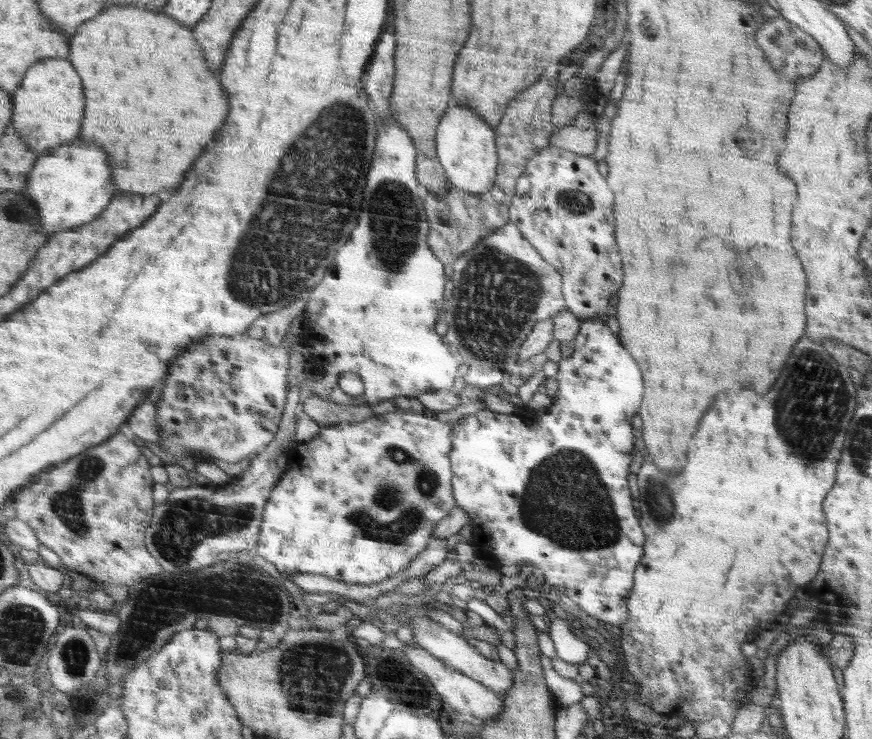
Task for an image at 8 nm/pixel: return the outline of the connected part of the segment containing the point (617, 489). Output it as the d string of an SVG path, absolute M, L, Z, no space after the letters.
M598 316L592 319L582 320L582 328L573 338L575 342L574 352L570 357L562 358L558 363L559 370L556 376L558 380L558 393L556 401L548 410L546 416L540 416L538 422L522 422L518 414L499 414L486 408L477 414L463 416L455 424L455 442L452 449L451 471L453 474L452 485L454 489L455 506L464 509L470 517L472 526L472 546L478 554L488 553L497 565L510 566L511 564L530 564L534 568L542 570L542 578L553 589L564 588L568 598L571 598L580 606L583 616L594 623L600 621L622 626L629 620L630 611L627 601L634 592L634 580L636 566L643 558L646 548L646 535L638 526L638 518L634 516L632 508L632 494L628 490L628 470L632 462L632 444L634 444L634 430L632 430L632 416L640 408L644 382L638 364L632 360L628 350L623 346L620 338L612 333Z

